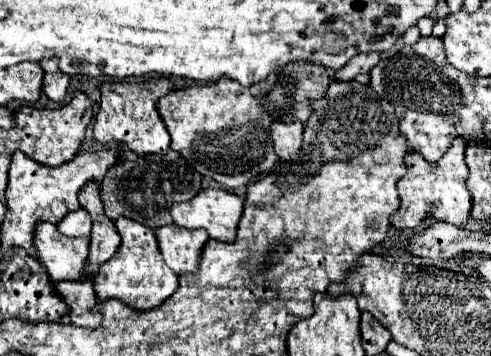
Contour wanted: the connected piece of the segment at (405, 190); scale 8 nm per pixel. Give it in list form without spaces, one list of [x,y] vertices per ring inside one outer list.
[[[455,138],[453,144],[447,148],[447,152],[443,154],[443,158],[433,164],[427,162],[419,152],[411,150],[405,154],[405,168],[407,168],[405,178],[397,182],[401,206],[391,216],[391,224],[399,230],[405,230],[405,228],[415,228],[427,216],[437,216],[446,223],[463,228],[471,212],[471,198],[469,198],[469,190],[465,188],[465,174],[467,174],[465,140]]]

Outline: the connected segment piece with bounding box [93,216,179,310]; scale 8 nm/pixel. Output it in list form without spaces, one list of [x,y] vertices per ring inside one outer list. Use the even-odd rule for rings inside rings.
[[[123,216],[115,220],[115,226],[121,236],[121,246],[117,254],[99,268],[99,274],[93,280],[97,296],[101,300],[117,298],[135,310],[149,310],[159,306],[177,290],[179,276],[163,262],[155,232],[145,224],[133,222]]]

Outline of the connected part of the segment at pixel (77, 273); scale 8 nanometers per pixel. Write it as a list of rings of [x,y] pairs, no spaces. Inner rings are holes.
[[[39,220],[33,244],[37,248],[39,262],[47,268],[47,274],[53,282],[83,278],[89,238],[63,236],[55,224]]]

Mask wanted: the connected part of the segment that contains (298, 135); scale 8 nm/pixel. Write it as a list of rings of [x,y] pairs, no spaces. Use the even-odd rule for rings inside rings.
[[[273,124],[271,134],[273,134],[273,148],[275,154],[281,160],[289,160],[293,154],[297,154],[303,146],[303,124]]]

